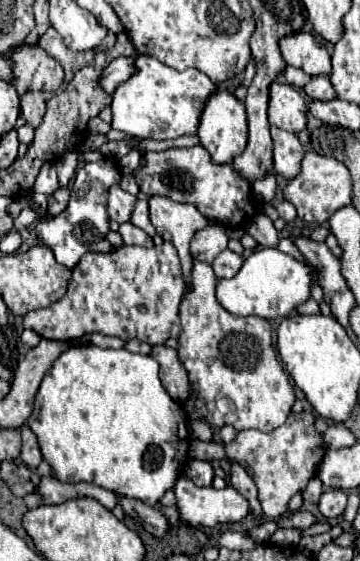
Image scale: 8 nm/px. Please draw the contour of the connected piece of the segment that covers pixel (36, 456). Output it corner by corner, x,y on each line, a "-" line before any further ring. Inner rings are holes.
23,425
19,431
21,431
21,439
23,439
21,461
23,461
29,469
37,469
39,463
43,461
41,449
39,449
39,445
37,445
37,437
33,435
33,431
31,431
27,425

